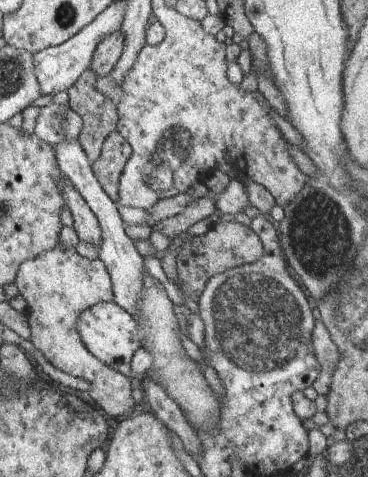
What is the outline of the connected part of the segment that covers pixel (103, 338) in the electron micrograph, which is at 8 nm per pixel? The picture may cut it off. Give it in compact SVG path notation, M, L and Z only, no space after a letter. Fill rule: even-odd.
M101 302L82 311L78 317L78 332L84 346L101 363L106 363L114 371L128 376L130 379L139 381L139 377L132 372L130 362L138 349L142 348L140 343L140 329L132 316L130 316L120 305L114 302Z

